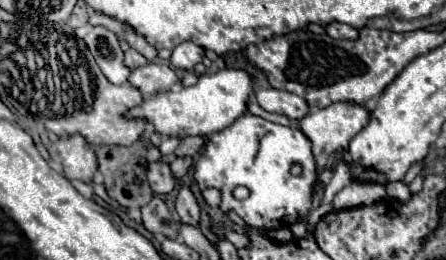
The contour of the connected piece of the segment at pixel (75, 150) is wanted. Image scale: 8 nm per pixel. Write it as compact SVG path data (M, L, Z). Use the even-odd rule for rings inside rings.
M81 135L57 139L49 147L49 155L55 163L61 163L63 175L67 179L79 179L83 183L91 183L93 173L97 171L95 149Z

